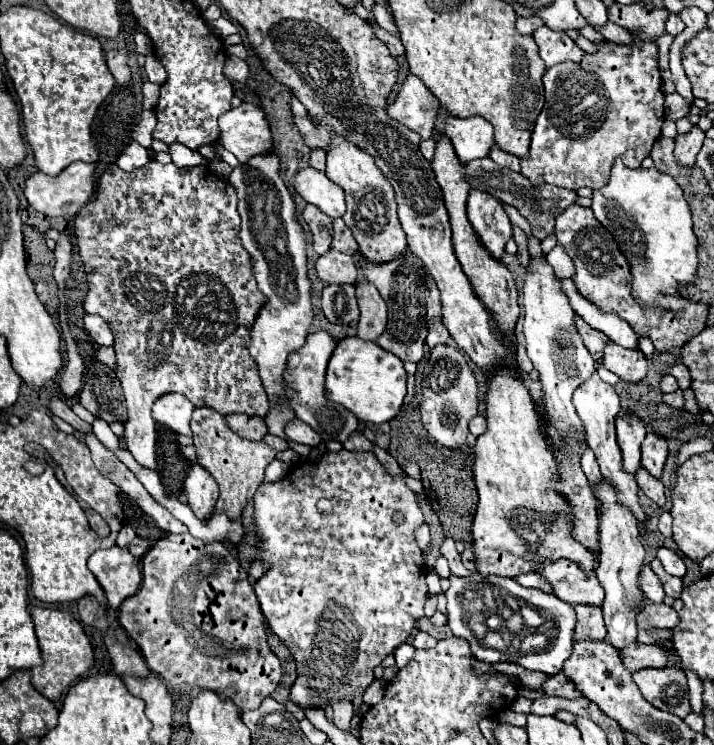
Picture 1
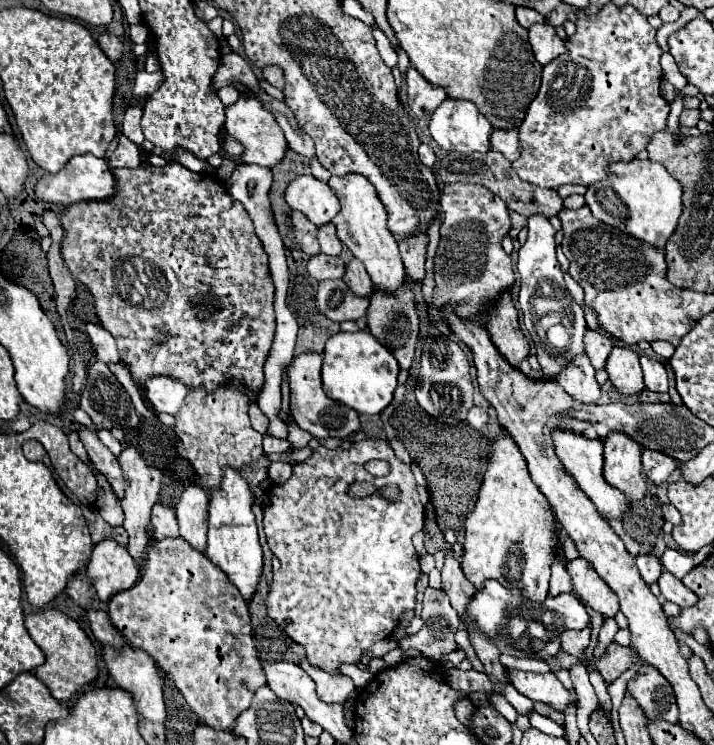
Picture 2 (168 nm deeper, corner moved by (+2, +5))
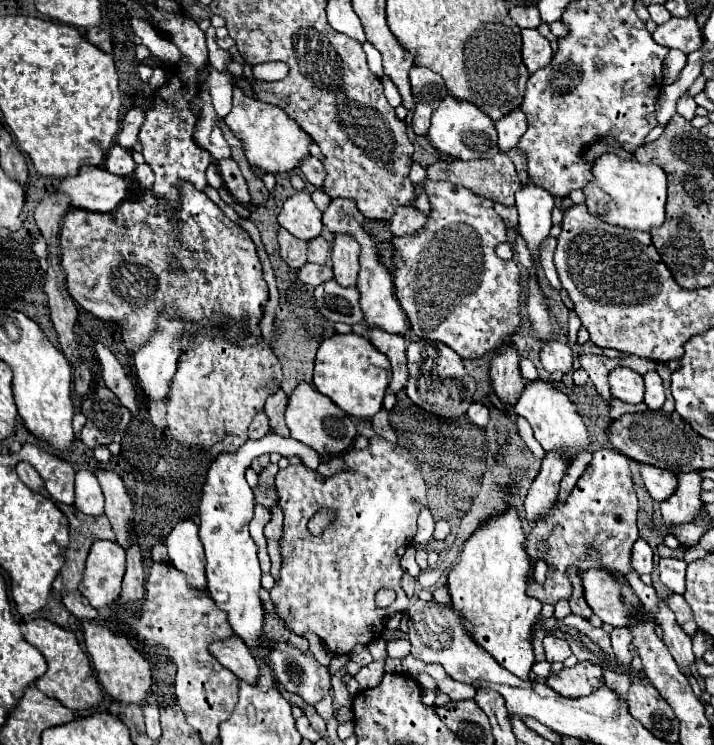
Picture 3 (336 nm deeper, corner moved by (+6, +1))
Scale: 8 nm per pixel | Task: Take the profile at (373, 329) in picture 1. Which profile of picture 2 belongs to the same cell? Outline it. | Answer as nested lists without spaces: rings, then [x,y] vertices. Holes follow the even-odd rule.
[[[352,259],[346,265],[346,273],[344,273],[342,281],[352,289],[354,295],[360,295],[360,297],[370,297],[372,295],[372,283],[368,279],[368,273],[366,273],[364,265],[358,259]]]

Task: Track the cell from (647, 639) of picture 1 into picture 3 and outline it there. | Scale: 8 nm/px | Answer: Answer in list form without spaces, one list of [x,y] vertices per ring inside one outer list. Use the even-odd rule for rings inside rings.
[[[568,615],[560,621],[552,617],[544,621],[544,627],[550,631],[550,635],[566,639],[578,661],[590,661],[602,669],[616,671],[618,663],[610,645],[610,635],[604,629],[592,627],[584,617],[578,615]]]

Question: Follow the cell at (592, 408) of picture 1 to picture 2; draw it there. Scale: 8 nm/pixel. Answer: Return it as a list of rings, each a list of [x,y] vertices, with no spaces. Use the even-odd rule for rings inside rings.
[[[578,355],[558,377],[556,381],[564,391],[582,403],[594,403],[602,395],[602,387],[594,377],[594,367],[586,355]]]

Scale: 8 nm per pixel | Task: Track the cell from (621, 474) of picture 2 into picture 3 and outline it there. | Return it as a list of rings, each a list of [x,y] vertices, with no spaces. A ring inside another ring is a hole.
[[[610,449],[596,451],[592,463],[586,469],[586,475],[576,481],[568,499],[556,501],[552,509],[552,513],[548,513],[544,519],[538,519],[538,523],[526,533],[524,549],[528,551],[528,559],[532,559],[532,567],[536,565],[536,561],[544,561],[548,565],[548,575],[542,587],[534,581],[534,573],[530,571],[528,595],[538,599],[540,603],[550,605],[560,599],[570,599],[572,583],[566,573],[570,565],[574,565],[578,573],[584,573],[592,567],[612,569],[624,575],[632,571],[630,549],[638,537],[638,499],[632,485],[628,457]],[[588,549],[594,549],[598,557],[594,559]]]

